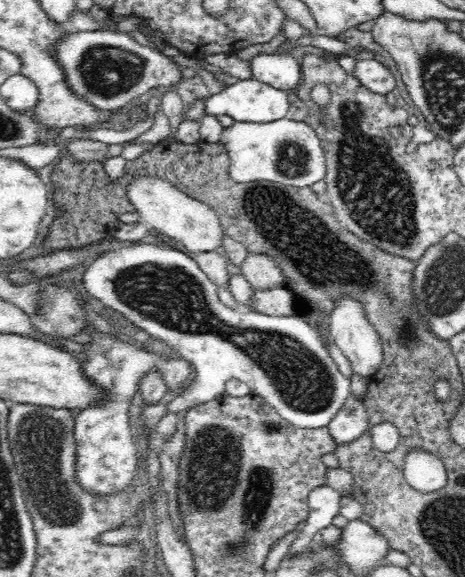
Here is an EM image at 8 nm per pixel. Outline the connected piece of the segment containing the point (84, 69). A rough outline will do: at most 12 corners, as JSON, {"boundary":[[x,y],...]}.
{"boundary":[[124,32],[68,33],[55,55],[72,91],[104,111],[184,68]]}

